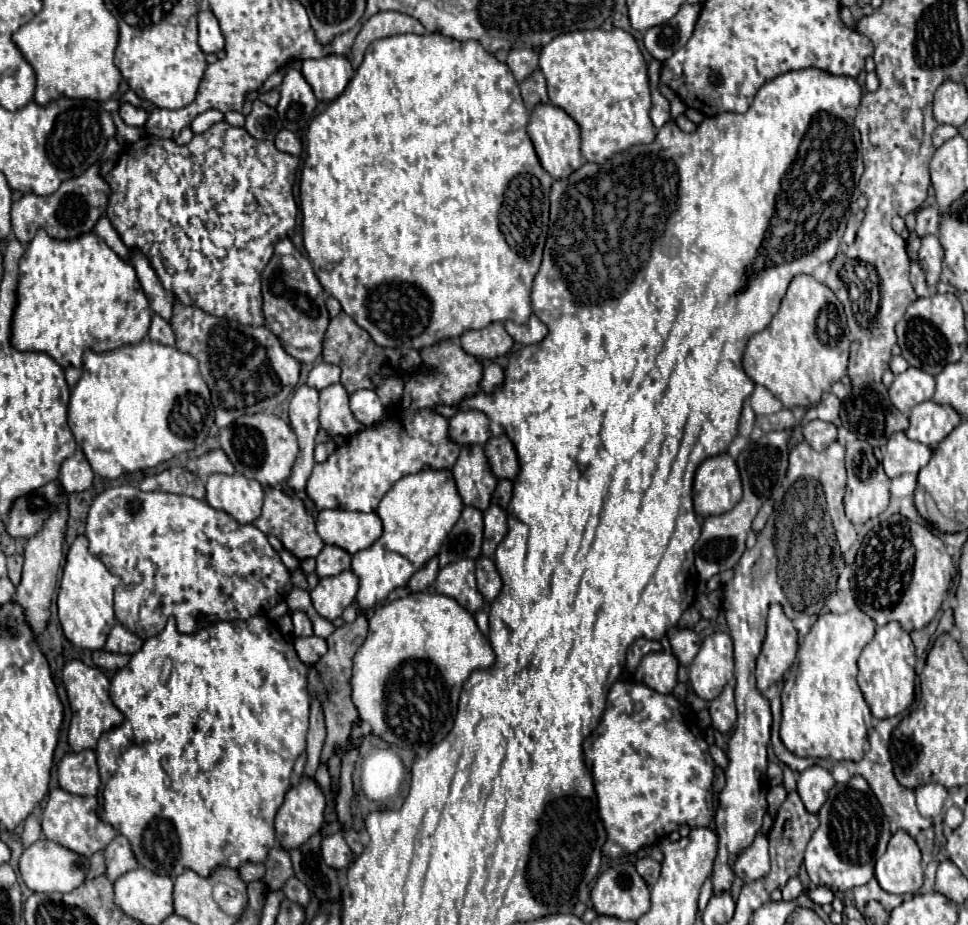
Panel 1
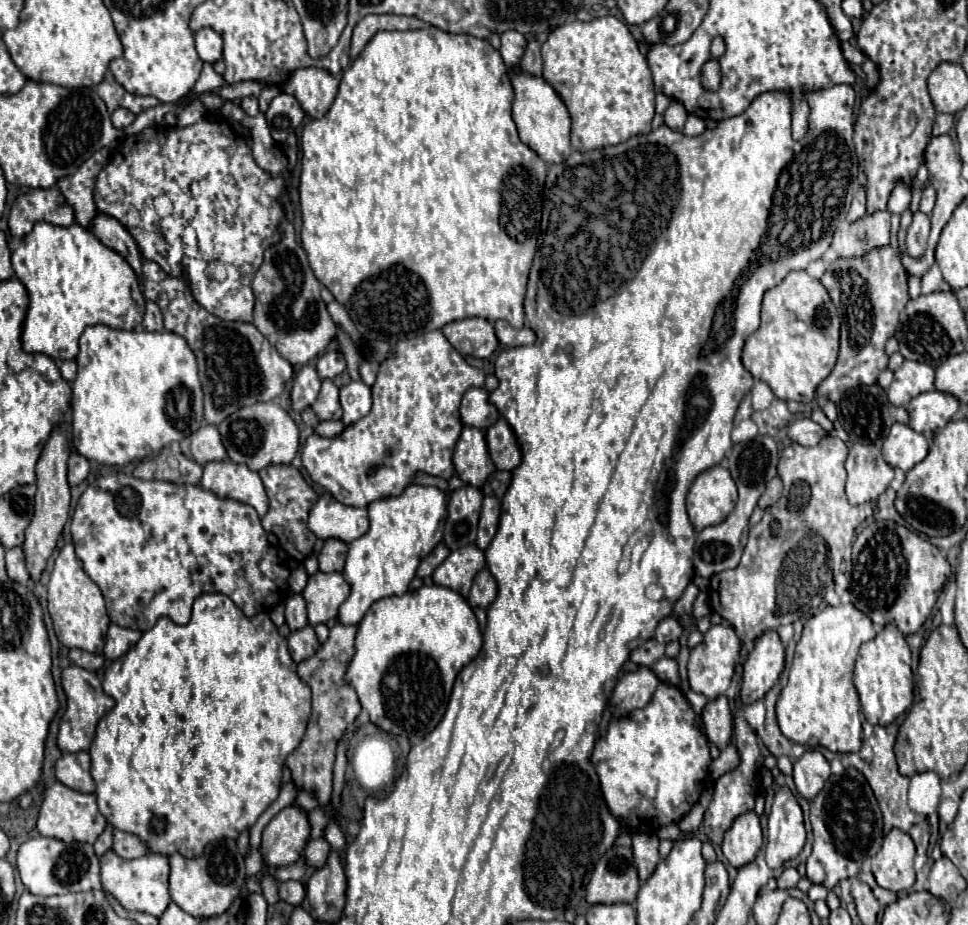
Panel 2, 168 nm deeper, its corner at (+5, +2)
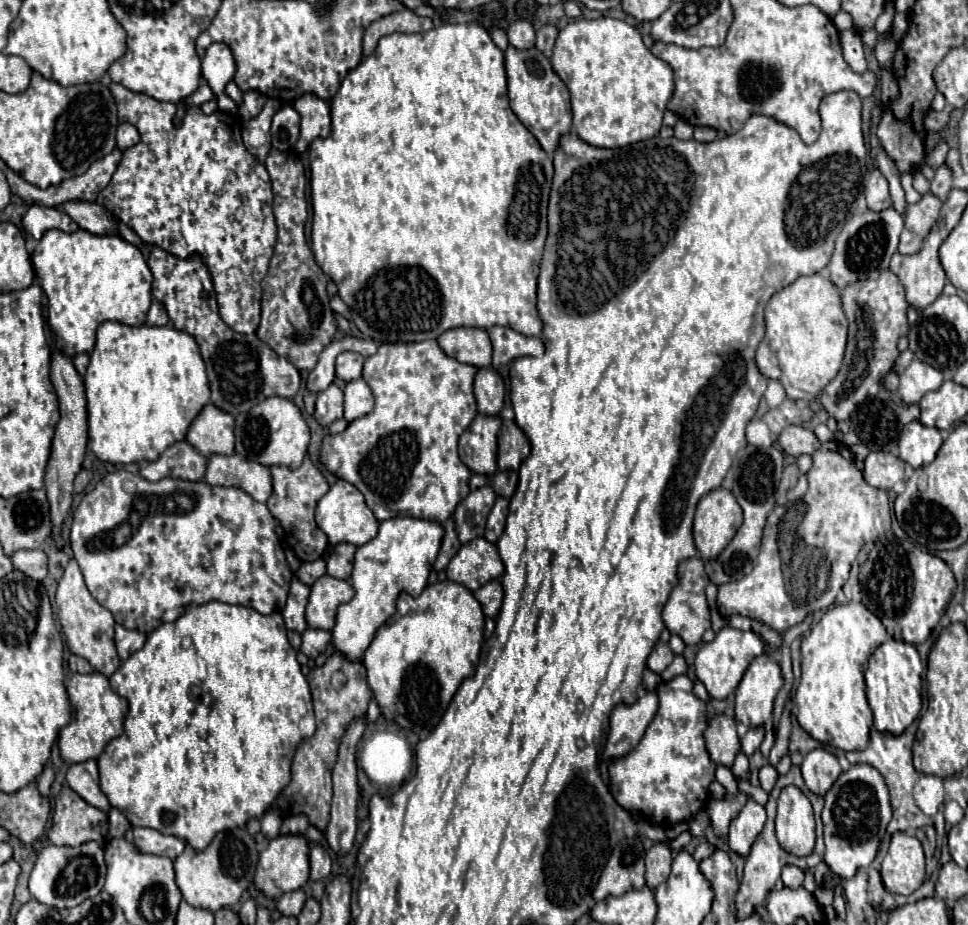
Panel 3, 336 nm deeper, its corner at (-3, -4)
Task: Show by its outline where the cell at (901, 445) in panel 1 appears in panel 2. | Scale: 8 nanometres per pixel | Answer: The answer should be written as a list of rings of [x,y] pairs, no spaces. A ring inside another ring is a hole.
[[[895,423],[891,427],[889,437],[883,443],[885,461],[891,467],[899,467],[903,471],[913,469],[919,461],[923,461],[927,451],[929,451],[927,437],[903,423]]]

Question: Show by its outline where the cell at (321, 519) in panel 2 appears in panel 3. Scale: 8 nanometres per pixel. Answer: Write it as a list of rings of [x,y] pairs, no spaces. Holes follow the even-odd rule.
[[[337,481],[329,489],[329,493],[321,497],[321,501],[317,503],[317,509],[315,509],[315,521],[317,521],[319,529],[327,535],[331,545],[337,545],[337,543],[351,543],[357,547],[365,545],[377,537],[377,527],[379,527],[379,521],[367,509],[365,499],[357,491],[357,487],[353,487],[347,481]]]

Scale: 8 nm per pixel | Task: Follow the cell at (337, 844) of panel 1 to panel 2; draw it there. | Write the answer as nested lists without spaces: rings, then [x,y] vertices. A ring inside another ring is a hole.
[[[319,837],[319,839],[309,839],[307,841],[307,847],[305,847],[305,863],[309,867],[315,867],[315,869],[321,869],[327,861],[327,855],[329,855],[329,843]]]

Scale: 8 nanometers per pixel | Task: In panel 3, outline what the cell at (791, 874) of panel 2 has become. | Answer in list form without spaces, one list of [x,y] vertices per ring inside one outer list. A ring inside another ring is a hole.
[[[787,865],[781,873],[781,879],[789,889],[799,889],[803,885],[803,877],[805,877],[805,873],[795,865]]]

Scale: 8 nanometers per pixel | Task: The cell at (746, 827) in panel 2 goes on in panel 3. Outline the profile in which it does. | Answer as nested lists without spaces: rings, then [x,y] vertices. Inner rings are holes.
[[[749,799],[745,803],[745,807],[741,809],[741,813],[737,815],[737,819],[733,819],[733,823],[729,827],[731,851],[739,853],[741,857],[747,857],[753,841],[761,835],[761,831],[765,827],[765,819],[767,819],[765,809],[761,805],[757,805],[753,799]]]

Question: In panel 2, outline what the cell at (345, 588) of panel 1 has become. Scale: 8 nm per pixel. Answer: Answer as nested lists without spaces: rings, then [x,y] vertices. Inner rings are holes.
[[[317,571],[315,575],[311,575],[307,587],[303,589],[309,625],[327,623],[329,619],[337,617],[339,605],[347,599],[349,589],[351,587],[341,573]]]

